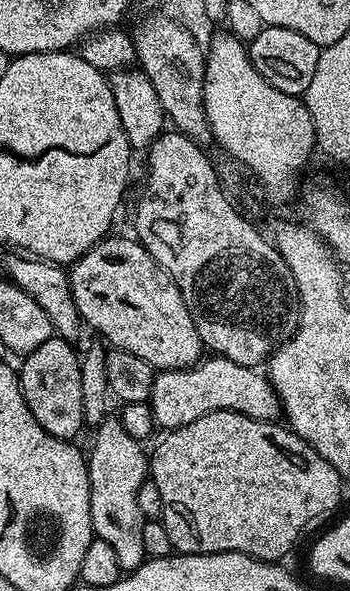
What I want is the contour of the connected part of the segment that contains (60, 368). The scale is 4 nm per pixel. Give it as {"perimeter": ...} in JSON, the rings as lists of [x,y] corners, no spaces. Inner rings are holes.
{"perimeter":[[[53,336],[46,340],[46,344],[38,344],[38,348],[34,348],[34,352],[23,355],[21,362],[24,363],[18,366],[22,396],[26,400],[30,412],[34,412],[34,420],[38,420],[38,424],[42,424],[42,428],[50,436],[69,440],[75,439],[77,437],[75,434],[80,429],[84,430],[86,426],[82,404],[81,355],[77,348],[75,350],[72,346],[75,345],[69,339]]]}

